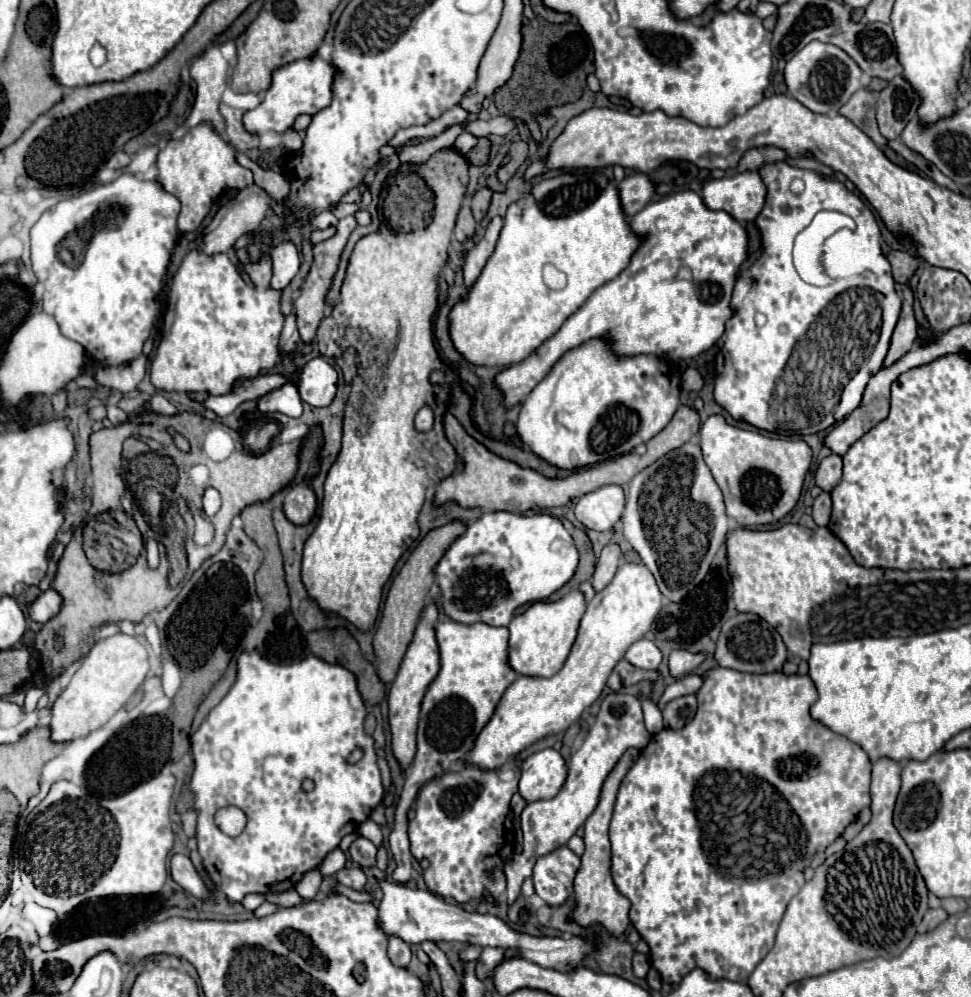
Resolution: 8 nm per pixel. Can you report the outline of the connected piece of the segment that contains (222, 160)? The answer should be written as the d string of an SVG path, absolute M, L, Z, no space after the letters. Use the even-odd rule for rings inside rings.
M199 123L189 129L181 139L169 139L167 147L159 151L157 157L159 167L159 183L171 195L181 201L179 213L179 231L195 231L203 219L207 217L213 201L229 189L245 189L253 183L253 175L249 169L237 163L235 147L225 141L211 123Z

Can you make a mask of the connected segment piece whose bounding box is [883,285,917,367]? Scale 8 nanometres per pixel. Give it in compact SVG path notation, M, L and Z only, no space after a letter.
M905 285L903 287L903 311L901 311L899 323L893 331L891 345L889 345L887 357L883 361L883 367L889 367L895 361L899 361L913 347L913 343L917 339L917 321L915 321L911 305L913 305L913 293L911 293L909 285Z

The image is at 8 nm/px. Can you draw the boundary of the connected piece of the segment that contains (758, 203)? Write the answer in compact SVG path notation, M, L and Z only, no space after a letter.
M745 171L727 175L723 179L713 179L705 183L701 191L705 205L709 209L723 209L731 213L737 221L755 221L765 205L767 187L759 171Z

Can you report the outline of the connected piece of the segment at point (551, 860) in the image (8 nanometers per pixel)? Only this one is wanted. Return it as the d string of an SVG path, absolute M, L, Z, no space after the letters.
M557 847L555 851L537 859L533 867L535 893L551 907L559 907L573 893L573 879L581 859L569 847Z

